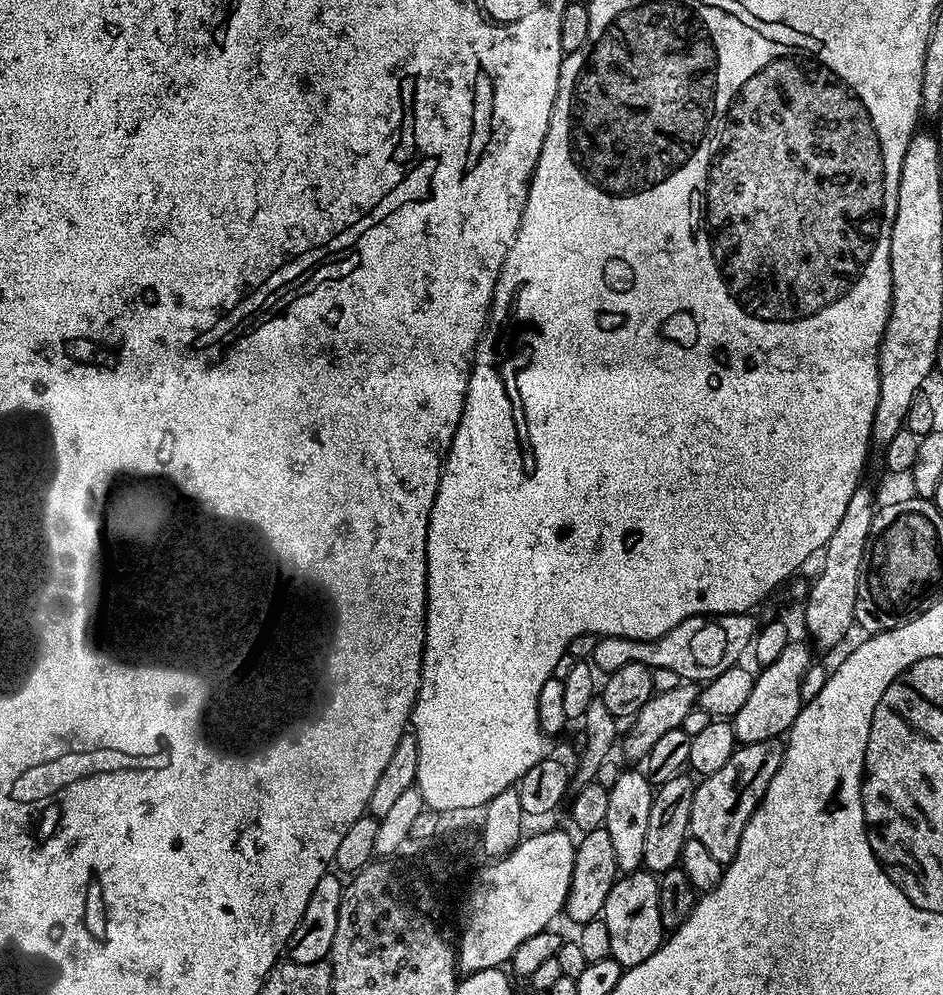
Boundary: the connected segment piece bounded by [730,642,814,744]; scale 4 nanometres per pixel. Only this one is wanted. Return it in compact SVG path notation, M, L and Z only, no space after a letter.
M790 642L786 646L786 650L782 650L778 662L770 662L759 669L760 676L758 672L752 681L750 698L746 698L742 710L738 710L738 714L731 717L730 720L736 739L740 744L766 742L783 737L798 718L802 707L800 699L802 674L814 663L814 656L811 652L813 649L807 643L805 644Z

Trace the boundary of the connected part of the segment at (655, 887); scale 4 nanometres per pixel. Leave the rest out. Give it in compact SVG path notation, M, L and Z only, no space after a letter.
M646 870L621 875L607 895L601 917L610 933L610 958L627 970L641 965L661 947L665 929L661 926L660 887L657 877Z

